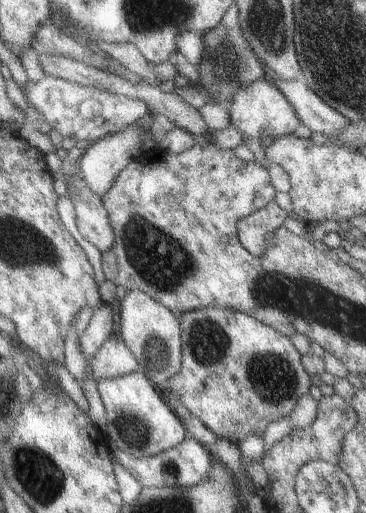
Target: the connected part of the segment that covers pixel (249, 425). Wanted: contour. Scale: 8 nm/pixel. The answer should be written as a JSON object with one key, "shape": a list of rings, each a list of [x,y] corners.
{"shape":[[[203,307],[177,317],[181,339],[180,367],[163,387],[215,436],[238,443],[249,435],[261,435],[269,423],[288,417],[297,399],[307,394],[311,382],[302,367],[300,354],[291,341],[274,328],[223,307]]]}

